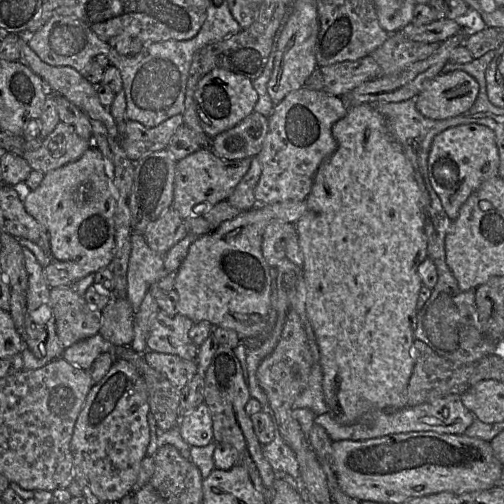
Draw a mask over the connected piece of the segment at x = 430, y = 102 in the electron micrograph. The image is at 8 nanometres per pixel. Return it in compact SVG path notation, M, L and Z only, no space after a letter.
M467 72L440 73L427 81L415 97L416 108L425 117L443 120L468 111L479 93L478 82Z

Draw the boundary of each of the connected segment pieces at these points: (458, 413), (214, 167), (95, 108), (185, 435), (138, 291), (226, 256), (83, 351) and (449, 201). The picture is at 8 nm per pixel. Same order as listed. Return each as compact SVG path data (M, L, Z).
M451 394L441 399L424 403L415 407L406 407L395 413L378 415L371 423L355 423L344 425L325 413L316 416L314 423L322 426L333 441L352 440L361 441L383 436L408 432L433 431L440 434L462 435L475 421L475 416L464 406L461 395Z
M209 148L199 149L177 162L172 207L182 219L185 219L196 214L196 211L207 210L227 200L249 170L250 165L251 158L222 160Z
M22 37L20 40L20 61L27 65L36 75L42 79L48 91L51 91L55 95L62 95L65 97L69 102L74 104L83 113L85 113L89 119L102 122L105 125L109 135L119 141L118 124L116 124L114 117L108 108L105 108L100 102L93 84L91 84L78 71L71 67L51 66L43 62L29 47L27 37Z
M202 403L178 422L182 439L193 447L204 447L213 441L212 420L208 407Z
M132 230L127 270L127 300L134 313L140 307L149 287L168 274L164 268L163 256L148 246L144 235Z
M306 200L278 203L256 203L249 211L242 212L233 220L223 222L214 232L199 236L189 247L188 253L176 271L174 290L178 294L177 313L194 323L208 321L213 327L234 330L240 340L262 335L267 327L271 308L271 267L262 254L265 228L274 222L295 224L306 211Z
M98 333L65 348L61 357L73 366L88 371L102 352L109 352L109 345Z
M470 123L446 129L433 139L428 157L429 181L448 217L456 220L462 205L482 182L499 173L499 153L494 132Z

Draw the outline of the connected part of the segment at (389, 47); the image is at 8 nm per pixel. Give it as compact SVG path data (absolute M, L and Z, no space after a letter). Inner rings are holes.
M400 31L389 34L388 39L369 55L381 68L381 76L401 72L410 64L432 55L441 42L424 43L407 39Z

